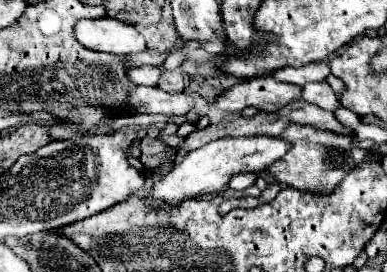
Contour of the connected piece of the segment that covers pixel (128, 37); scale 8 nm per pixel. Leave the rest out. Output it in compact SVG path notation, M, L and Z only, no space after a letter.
M110 17L78 21L74 27L74 37L86 49L114 55L134 55L148 49L136 27L124 25L122 21Z

